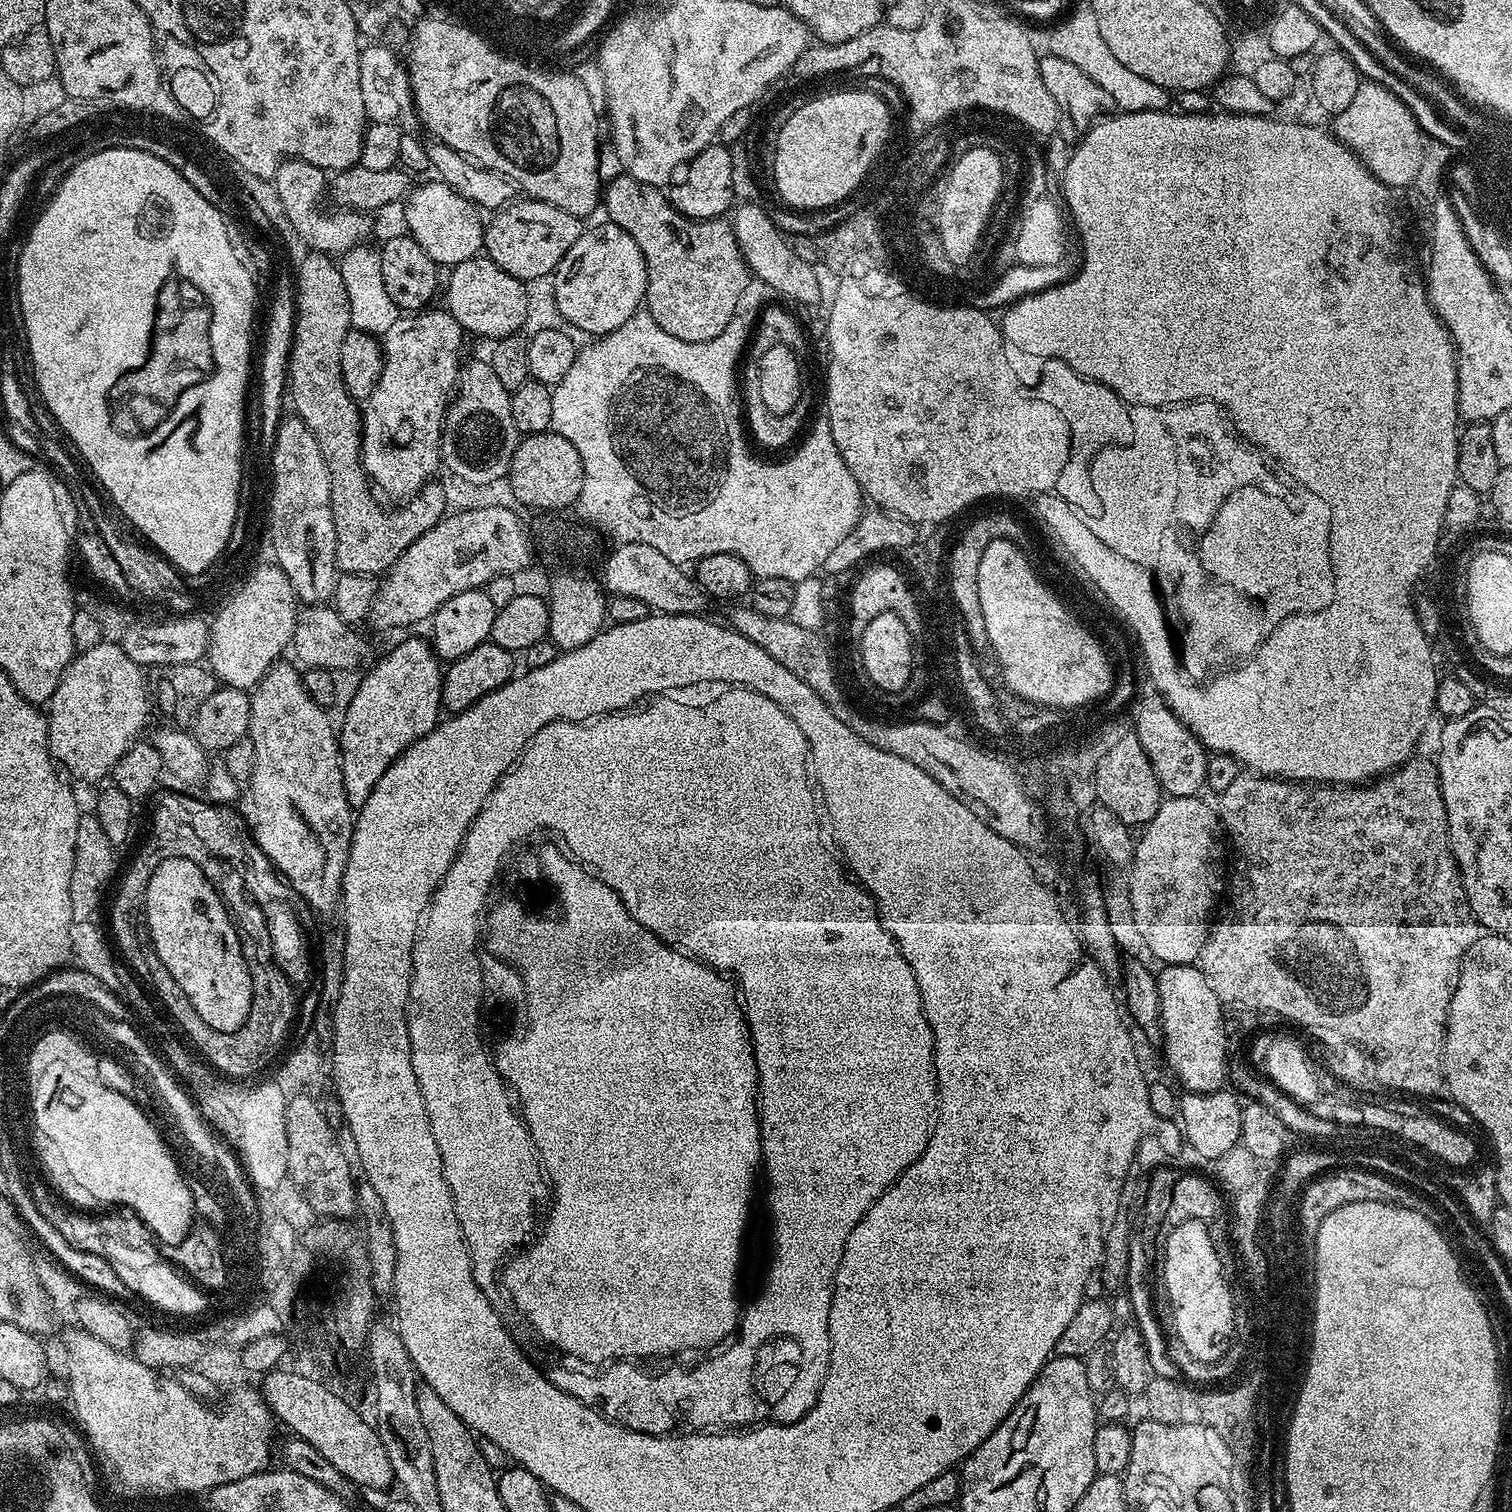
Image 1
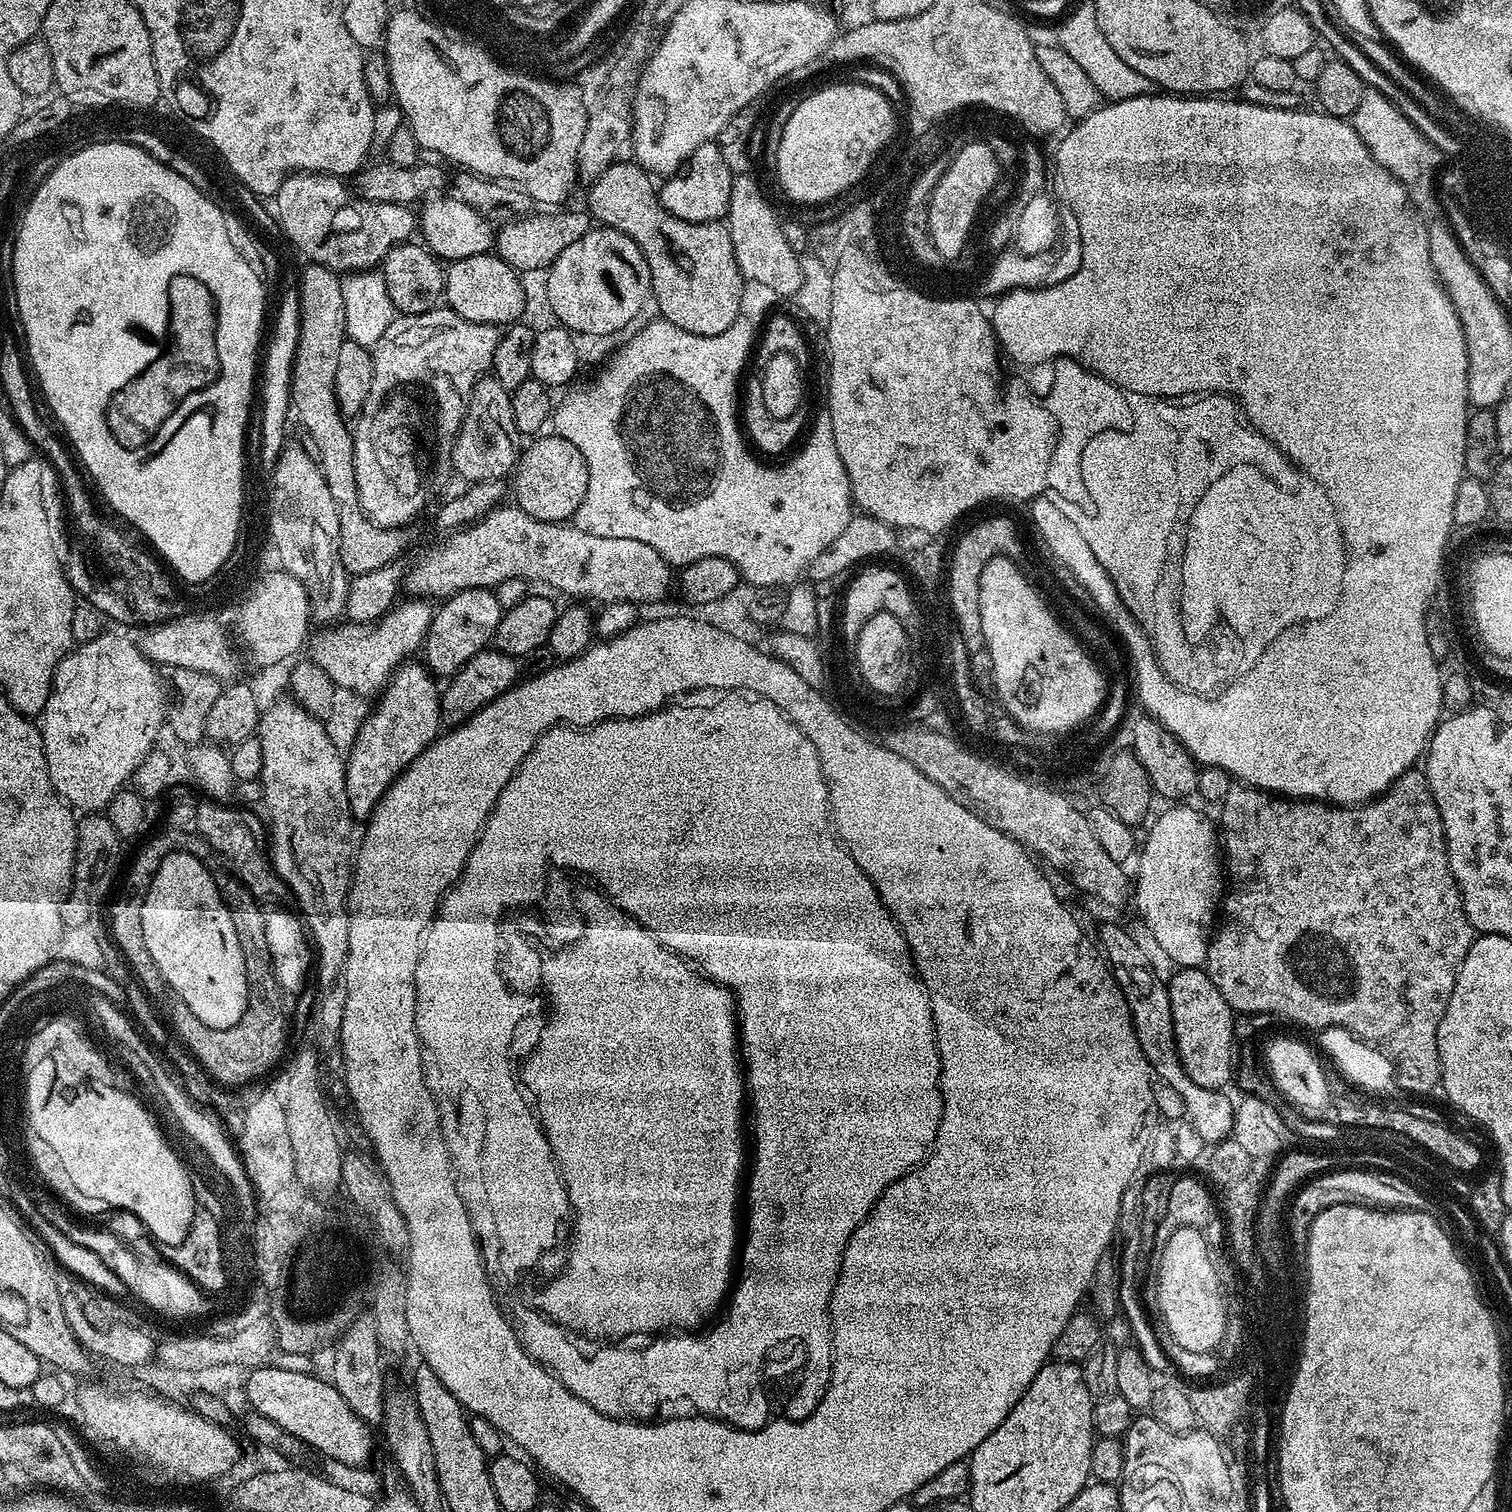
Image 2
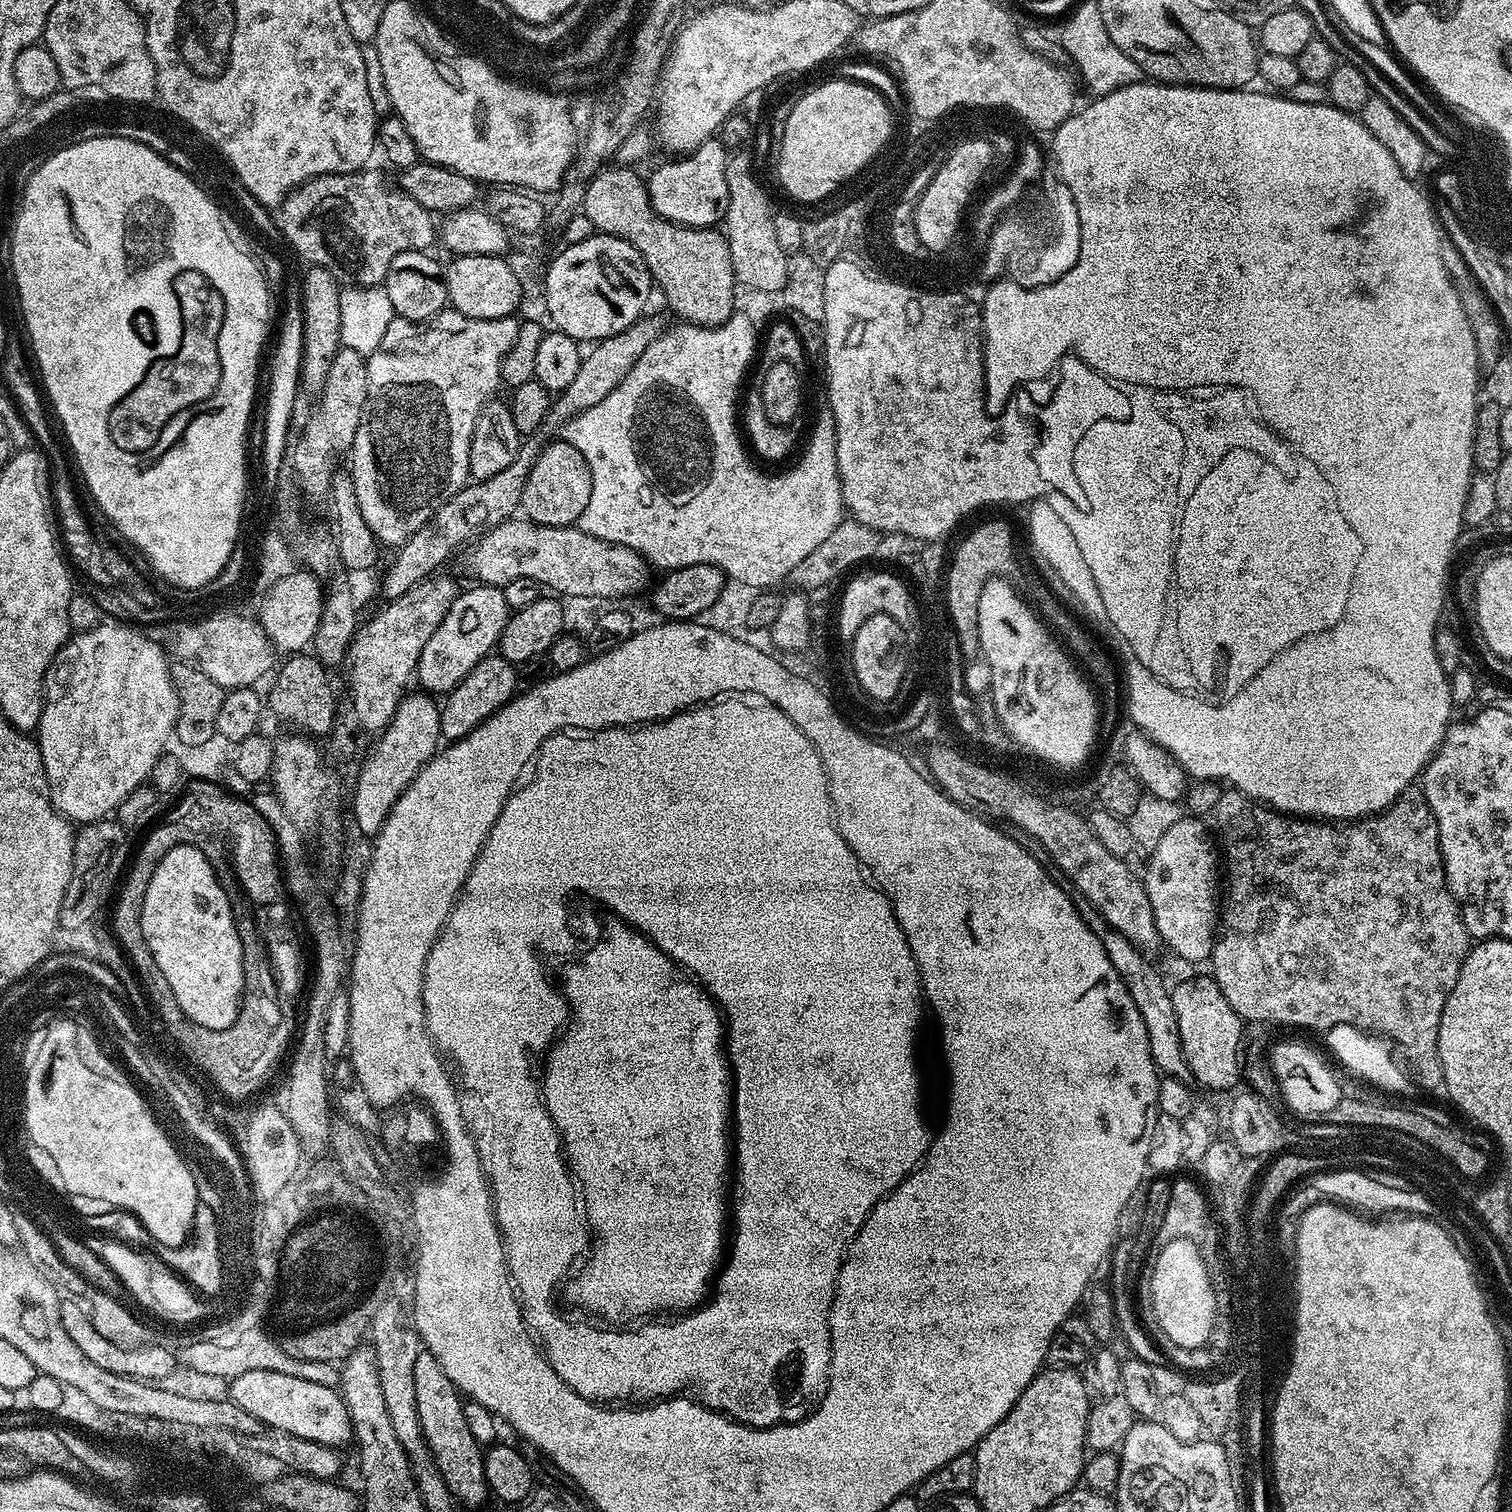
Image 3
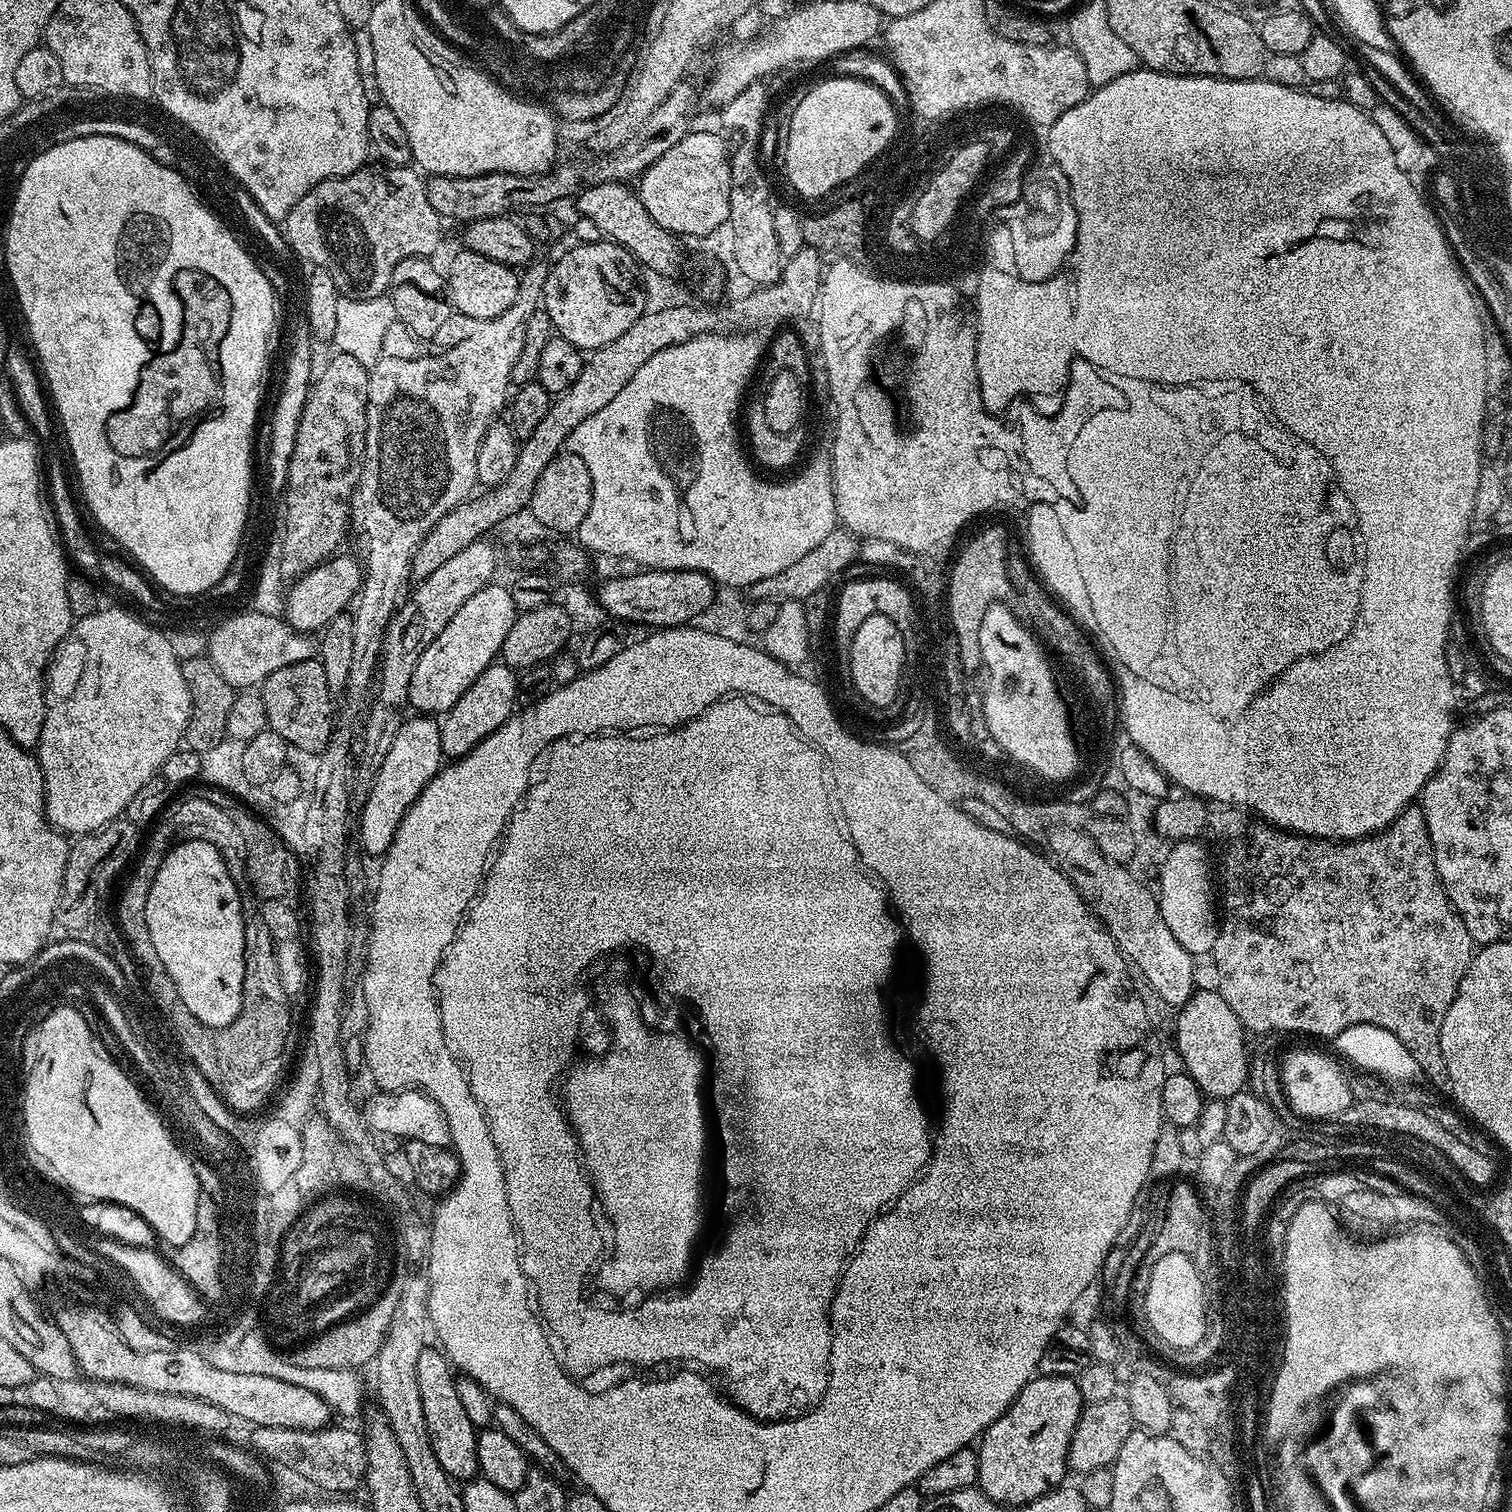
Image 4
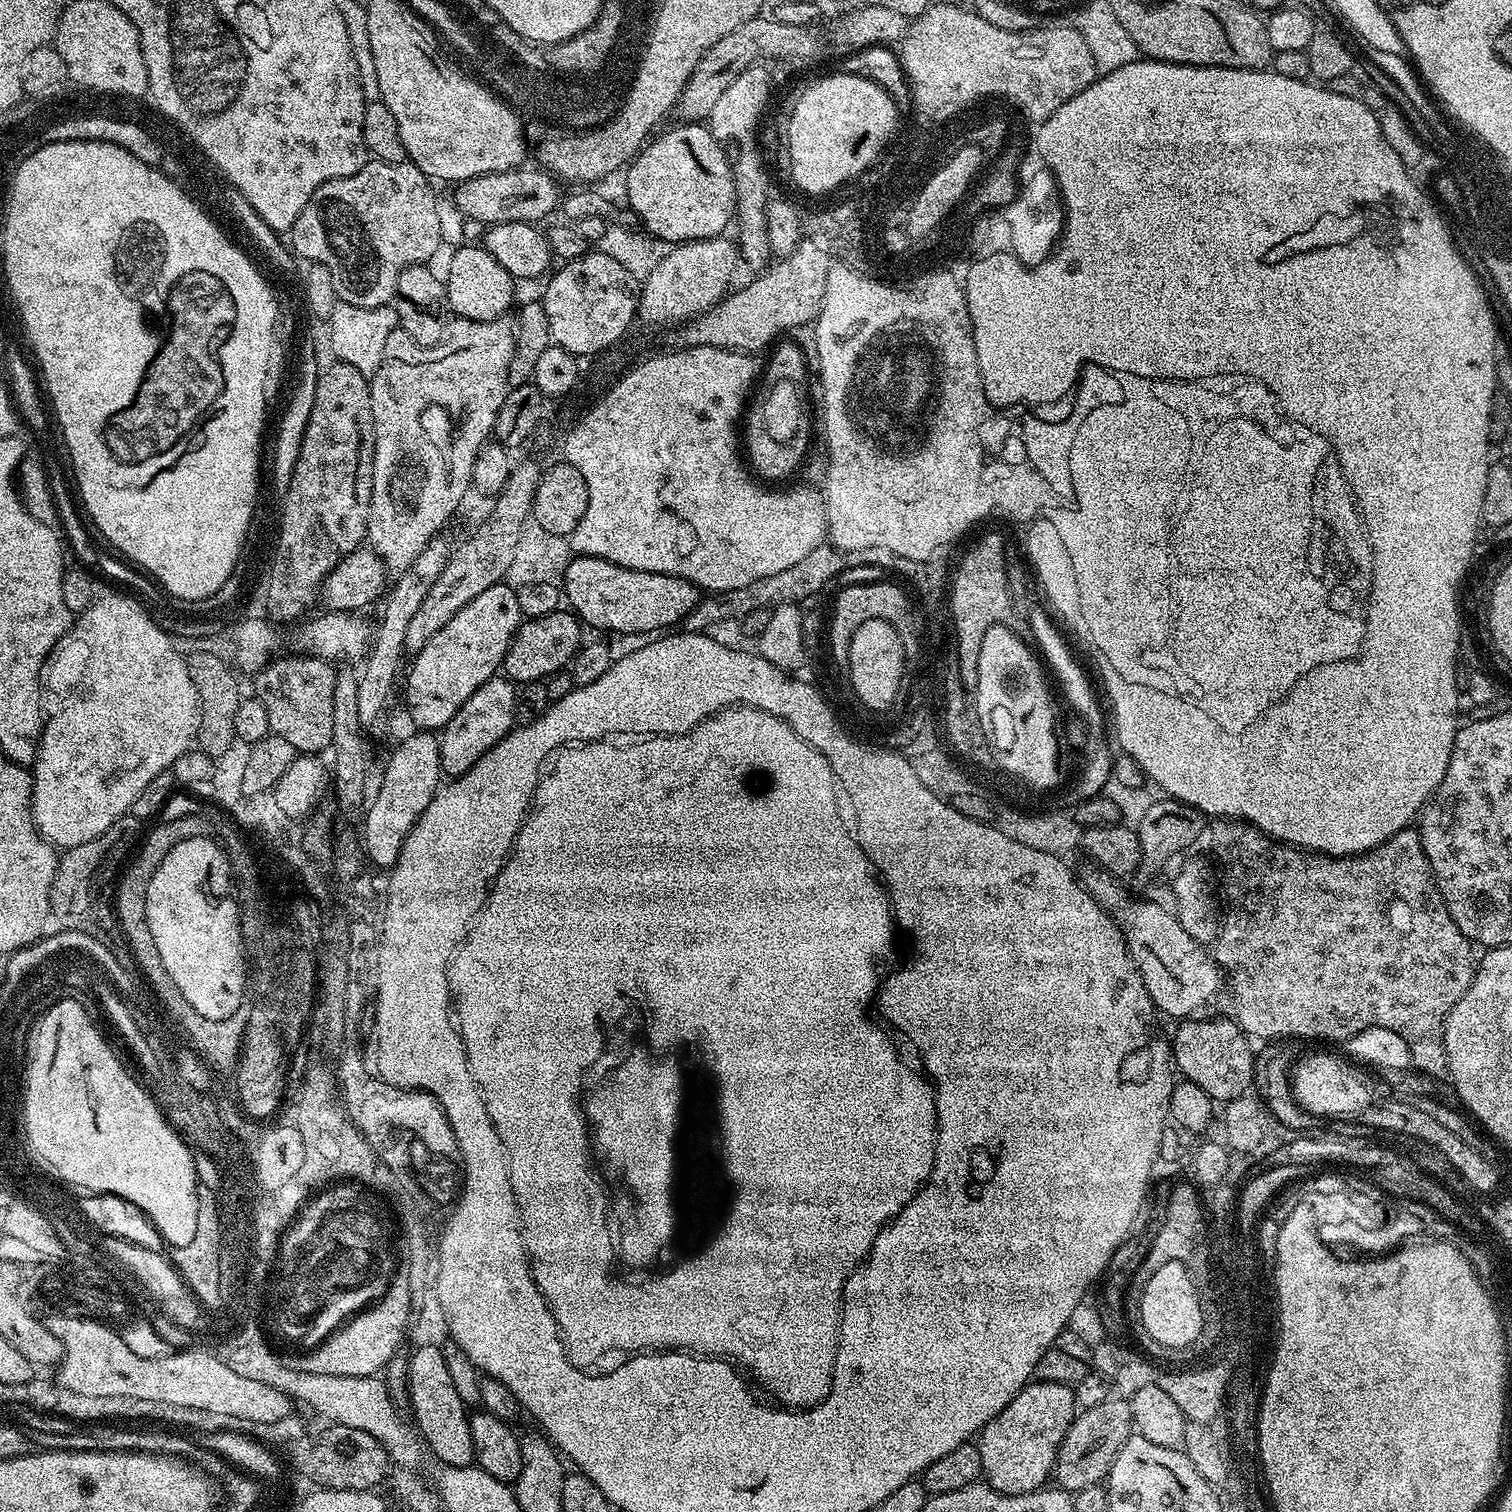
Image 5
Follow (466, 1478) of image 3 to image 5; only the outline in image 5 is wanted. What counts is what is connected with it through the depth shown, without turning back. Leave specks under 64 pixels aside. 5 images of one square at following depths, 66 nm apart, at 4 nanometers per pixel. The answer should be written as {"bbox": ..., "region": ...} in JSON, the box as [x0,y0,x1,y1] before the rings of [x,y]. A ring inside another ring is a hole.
{"bbox":[408,1343,476,1467],"region":[[[422,1343],[408,1356],[408,1400],[412,1403],[412,1416],[415,1431],[424,1441],[427,1451],[431,1452],[437,1460],[450,1466],[469,1467],[476,1459],[474,1442],[470,1438],[470,1412],[465,1407],[462,1399],[458,1398],[457,1391],[449,1377],[449,1371],[446,1370],[446,1363],[443,1357],[443,1350],[439,1343]]]}

